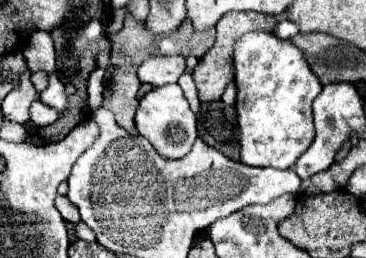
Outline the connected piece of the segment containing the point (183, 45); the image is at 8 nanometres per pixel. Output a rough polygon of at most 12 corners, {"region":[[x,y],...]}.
{"region":[[184,19],[178,33],[178,53],[204,57],[214,45],[214,27],[194,29]]}

